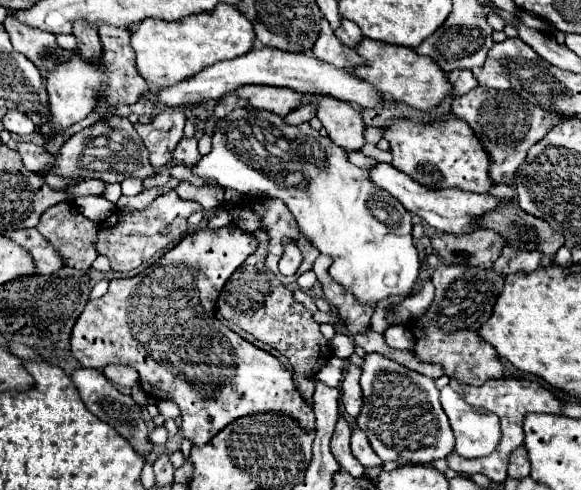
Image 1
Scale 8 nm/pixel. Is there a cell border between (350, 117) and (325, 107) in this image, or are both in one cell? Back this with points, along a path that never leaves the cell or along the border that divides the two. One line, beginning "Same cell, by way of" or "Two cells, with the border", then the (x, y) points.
Same cell, by way of (337, 115)

